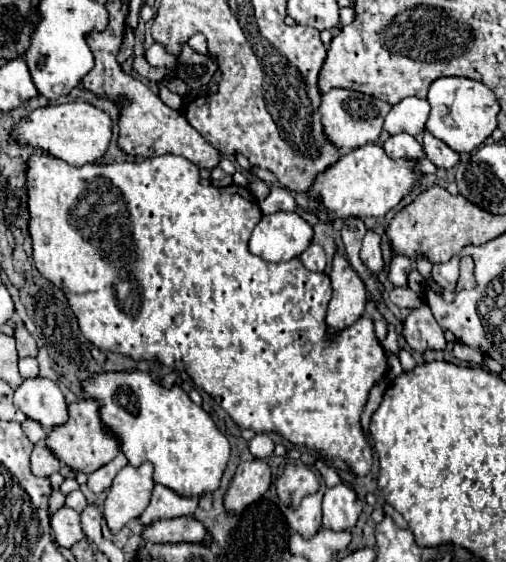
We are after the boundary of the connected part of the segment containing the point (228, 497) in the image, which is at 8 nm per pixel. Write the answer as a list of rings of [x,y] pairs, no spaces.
[[[265,460],[241,462],[237,466],[233,486],[225,494],[225,508],[233,514],[239,514],[245,506],[257,502],[271,486],[271,468]]]

